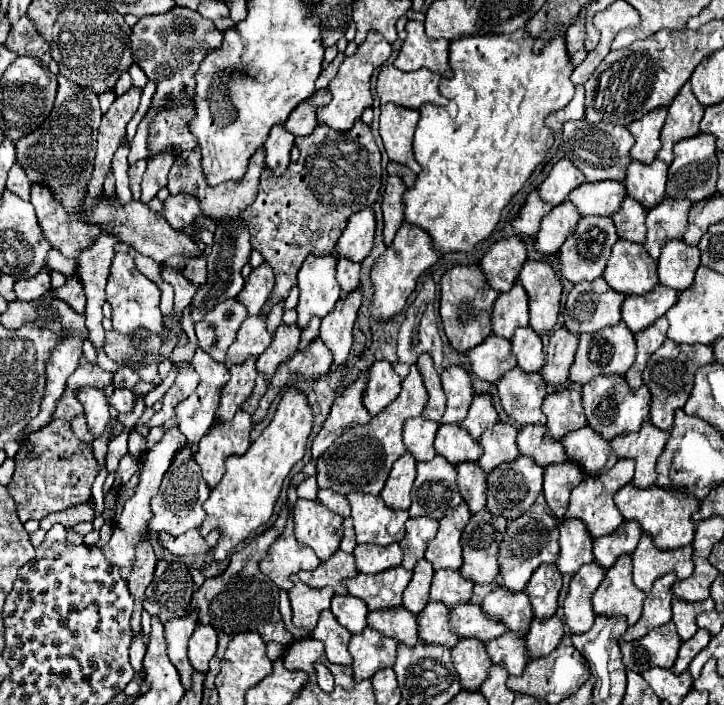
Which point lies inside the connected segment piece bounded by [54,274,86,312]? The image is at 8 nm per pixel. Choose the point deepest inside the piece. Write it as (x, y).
(72, 291)

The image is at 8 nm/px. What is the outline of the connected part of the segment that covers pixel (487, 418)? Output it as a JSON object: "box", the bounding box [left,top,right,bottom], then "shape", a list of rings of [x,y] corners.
{"box":[462,394,498,440],"shape":[[[480,394],[480,396],[474,396],[472,404],[470,404],[470,410],[468,410],[468,416],[462,420],[462,428],[474,438],[478,440],[480,434],[488,428],[492,428],[494,424],[498,422],[498,414],[490,402],[490,396],[486,394]]]}

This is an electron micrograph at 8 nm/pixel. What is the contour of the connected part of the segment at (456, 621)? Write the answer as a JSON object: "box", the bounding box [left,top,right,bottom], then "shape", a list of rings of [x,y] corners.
{"box":[450,604,506,644],"shape":[[[476,604],[454,606],[450,610],[450,630],[460,638],[478,638],[484,644],[506,632],[502,624],[486,620],[486,614]]]}

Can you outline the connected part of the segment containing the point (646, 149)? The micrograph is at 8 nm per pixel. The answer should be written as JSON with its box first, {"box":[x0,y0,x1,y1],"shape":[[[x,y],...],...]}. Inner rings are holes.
{"box":[628,108,666,164],"shape":[[[658,108],[654,112],[648,112],[640,120],[628,126],[628,130],[634,134],[636,144],[630,150],[630,158],[650,164],[654,160],[654,152],[660,148],[660,130],[666,120],[666,108]]]}

